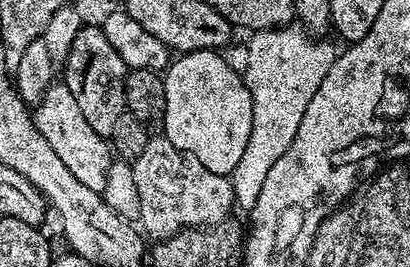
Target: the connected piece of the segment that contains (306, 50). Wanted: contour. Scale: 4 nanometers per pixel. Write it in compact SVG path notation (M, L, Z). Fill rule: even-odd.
M284 24L273 30L256 30L247 42L247 67L242 67L243 83L249 88L253 100L253 128L249 132L249 144L237 168L229 175L235 193L235 206L249 212L261 196L261 188L269 177L269 168L285 156L297 128L309 108L309 100L325 72L335 63L337 50L327 40L316 40L302 25Z

